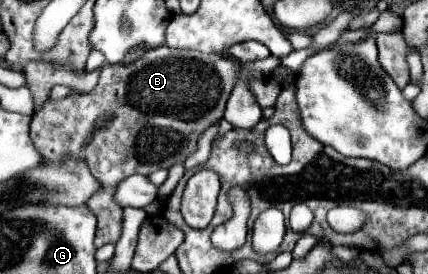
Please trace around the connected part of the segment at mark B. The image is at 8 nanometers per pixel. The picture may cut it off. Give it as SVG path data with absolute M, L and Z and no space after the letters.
M157 46L147 50L133 64L103 66L99 84L81 96L67 96L61 100L47 98L37 114L31 118L31 140L43 158L61 160L65 156L83 158L91 174L101 182L103 192L95 194L87 206L97 216L95 246L115 244L121 236L121 206L113 202L113 186L131 174L151 174L159 168L171 168L175 162L183 162L197 146L197 138L213 122L223 118L227 96L237 82L239 64L221 54L203 54L199 50Z

